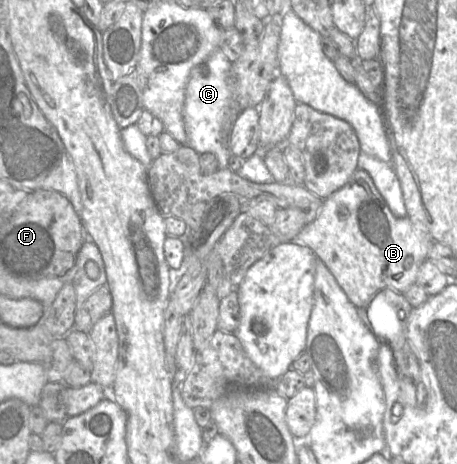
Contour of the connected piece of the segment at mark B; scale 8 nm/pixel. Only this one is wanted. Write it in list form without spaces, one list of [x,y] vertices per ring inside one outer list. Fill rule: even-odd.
[[[357,168],[346,185],[324,199],[316,218],[306,224],[290,242],[309,247],[325,264],[351,303],[357,308],[364,308],[383,289],[402,294],[415,284],[419,267],[428,259],[432,240],[429,232],[418,222],[407,216],[395,217],[369,174]]]

